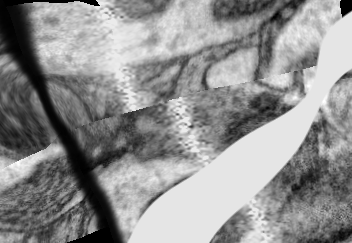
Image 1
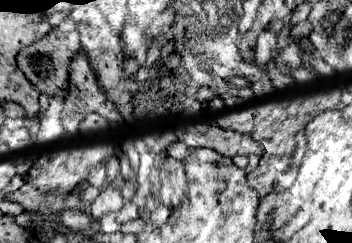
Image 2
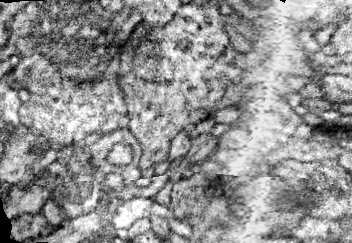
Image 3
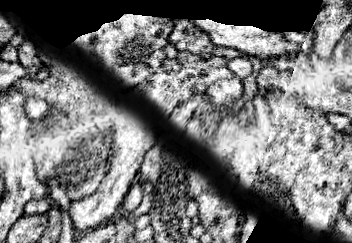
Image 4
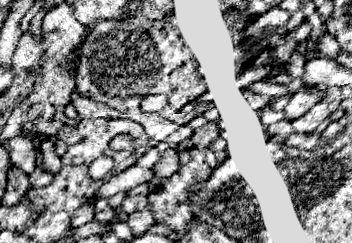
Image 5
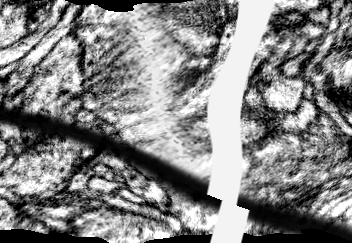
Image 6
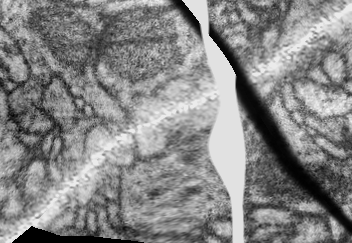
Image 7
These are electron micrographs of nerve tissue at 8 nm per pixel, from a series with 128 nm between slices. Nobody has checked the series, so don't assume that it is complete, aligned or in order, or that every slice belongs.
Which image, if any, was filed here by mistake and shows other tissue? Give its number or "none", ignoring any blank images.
1

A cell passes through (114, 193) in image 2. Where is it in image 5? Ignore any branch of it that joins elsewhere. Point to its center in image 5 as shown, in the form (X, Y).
(85, 213)

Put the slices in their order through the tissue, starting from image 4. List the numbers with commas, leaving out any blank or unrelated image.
4, 3, 7, 5, 6, 2

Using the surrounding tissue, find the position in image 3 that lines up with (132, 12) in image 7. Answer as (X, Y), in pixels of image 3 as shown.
(134, 19)

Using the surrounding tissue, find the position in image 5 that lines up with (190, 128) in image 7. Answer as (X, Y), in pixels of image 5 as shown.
(194, 151)

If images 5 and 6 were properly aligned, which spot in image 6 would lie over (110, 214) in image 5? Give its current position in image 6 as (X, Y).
(105, 183)

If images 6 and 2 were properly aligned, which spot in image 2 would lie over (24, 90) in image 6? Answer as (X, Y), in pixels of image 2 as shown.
(74, 108)

